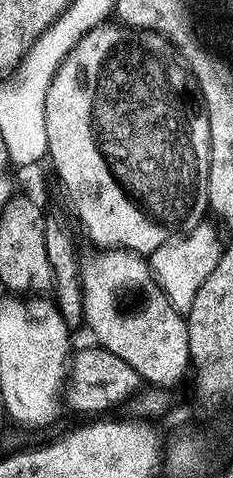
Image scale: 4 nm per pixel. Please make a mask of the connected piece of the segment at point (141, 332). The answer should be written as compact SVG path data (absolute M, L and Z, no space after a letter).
M105 248L105 249L102 249L102 250L91 250L91 251L95 251L95 252L89 253L88 256L86 254L85 261L80 265L81 291L83 292L83 319L84 319L84 325L86 327L89 326L92 334L96 338L96 340L94 340L94 341L98 344L98 347L105 348L105 349L109 350L109 352L111 354L116 354L117 358L121 358L121 360L123 362L126 362L126 363L129 364L129 366L132 366L133 370L136 370L136 372L139 374L140 379L142 381L145 381L146 383L149 383L150 385L159 387L159 388L164 389L164 390L171 390L171 387L177 385L178 382L181 381L184 378L185 374L188 375L188 372L189 372L189 369L190 369L190 366L191 366L190 365L191 358L190 358L190 352L189 352L189 335L187 334L187 326L186 326L187 321L184 318L184 315L182 313L179 313L176 310L176 308L169 302L169 300L167 298L167 295L164 294L163 291L161 291L159 284L156 282L155 278L152 277L150 263L142 255L140 255L140 253L138 253L138 252L129 252L129 251L127 251L126 248Z

